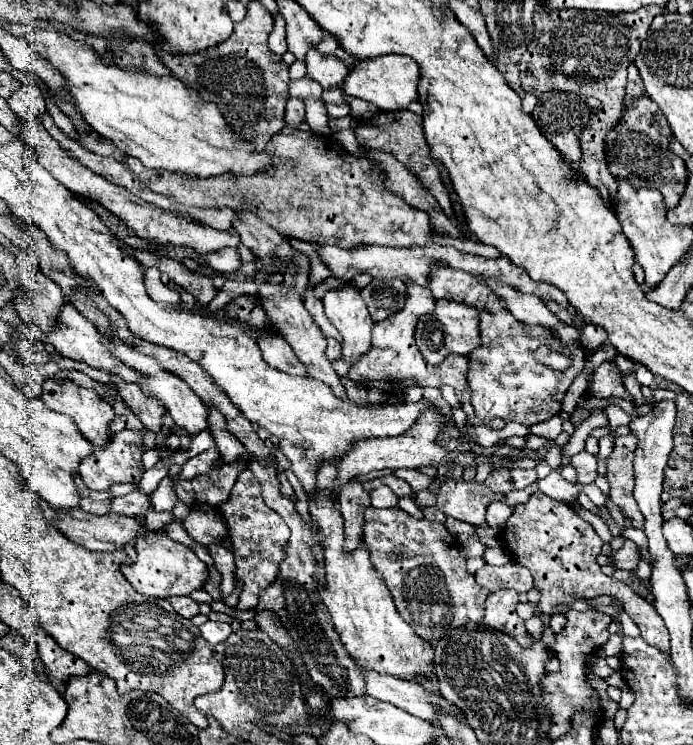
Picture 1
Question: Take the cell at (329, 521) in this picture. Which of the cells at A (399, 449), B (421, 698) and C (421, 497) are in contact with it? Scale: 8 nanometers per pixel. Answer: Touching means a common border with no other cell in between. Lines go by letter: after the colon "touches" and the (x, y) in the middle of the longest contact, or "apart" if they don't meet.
A: touches (333, 480)
B: touches (390, 675)
C: apart

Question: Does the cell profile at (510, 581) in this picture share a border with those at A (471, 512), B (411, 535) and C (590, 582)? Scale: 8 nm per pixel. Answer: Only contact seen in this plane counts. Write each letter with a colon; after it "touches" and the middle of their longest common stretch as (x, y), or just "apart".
A: apart
B: touches (480, 583)
C: touches (525, 568)

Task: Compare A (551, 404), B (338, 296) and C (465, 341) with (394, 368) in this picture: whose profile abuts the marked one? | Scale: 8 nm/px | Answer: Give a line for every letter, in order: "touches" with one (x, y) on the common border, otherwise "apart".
A: touches (466, 378)
B: touches (370, 346)
C: touches (414, 335)

